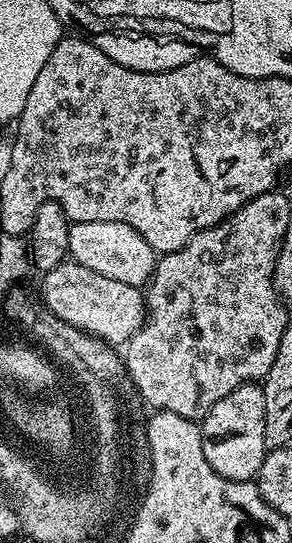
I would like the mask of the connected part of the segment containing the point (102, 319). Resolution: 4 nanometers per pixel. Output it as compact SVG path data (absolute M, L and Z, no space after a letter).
M68 259L42 274L41 298L49 311L65 323L82 329L94 337L110 343L126 343L143 326L145 320L145 297L138 288L116 279L105 278L78 262Z

